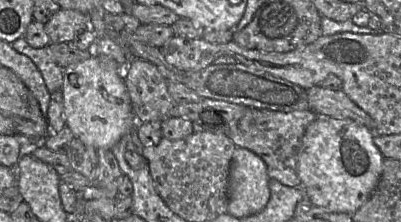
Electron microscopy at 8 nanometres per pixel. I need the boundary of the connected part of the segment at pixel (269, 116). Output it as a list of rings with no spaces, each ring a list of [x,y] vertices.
[[[249,108],[243,117],[230,126],[227,135],[236,147],[245,148],[259,156],[265,163],[269,178],[289,187],[301,187],[297,174],[297,156],[302,137],[317,114],[305,111],[281,112]]]

